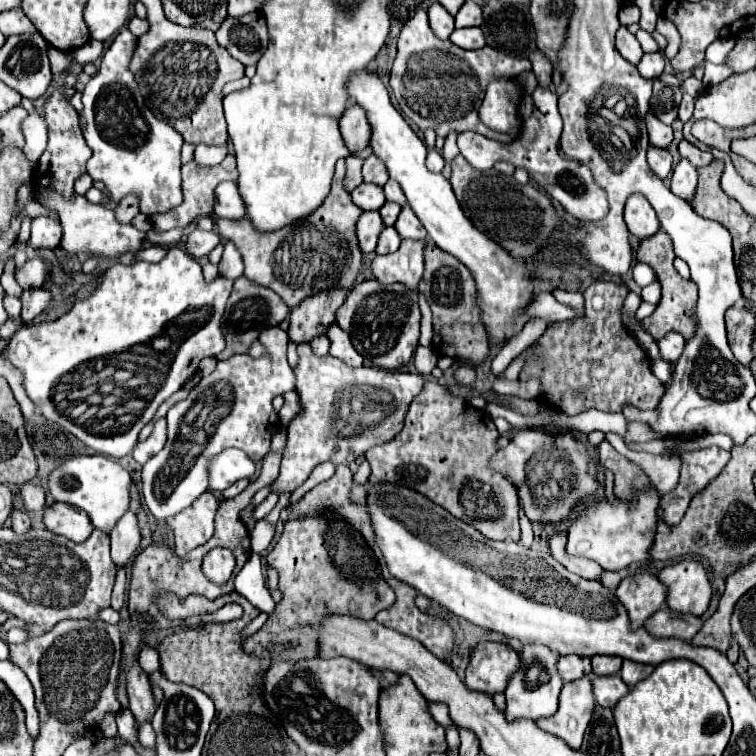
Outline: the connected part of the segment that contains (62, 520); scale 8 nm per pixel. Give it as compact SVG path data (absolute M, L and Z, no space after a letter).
M54 502L44 510L44 526L46 530L64 536L72 542L84 542L92 534L90 518L86 518L84 510L78 510L70 504Z

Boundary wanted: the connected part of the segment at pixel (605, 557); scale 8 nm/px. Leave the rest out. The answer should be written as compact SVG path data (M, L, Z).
M656 490L638 494L638 498L634 498L630 506L626 506L622 500L616 500L616 504L592 502L584 510L584 514L576 522L572 522L566 552L572 556L594 560L604 570L624 570L632 562L646 560L648 548L652 546L656 532L656 508L658 508Z

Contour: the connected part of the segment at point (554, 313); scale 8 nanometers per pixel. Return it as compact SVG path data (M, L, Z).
M540 292L532 300L528 314L532 318L544 318L550 322L560 322L560 320L578 320L580 314L576 310L570 310L570 306L556 302L556 298L550 292Z

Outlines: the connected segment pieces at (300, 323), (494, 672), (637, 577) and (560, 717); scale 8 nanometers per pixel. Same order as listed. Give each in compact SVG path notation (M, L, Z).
M330 290L326 294L308 298L308 302L302 302L298 310L290 312L290 342L304 344L316 336L328 334L328 328L336 322L336 310L344 304L344 300L344 290Z
M480 642L470 656L466 668L466 686L476 692L496 694L504 692L506 682L514 670L520 670L518 652L502 642Z
M638 572L620 582L616 596L624 602L632 628L640 628L656 610L666 604L668 588L654 574Z
M580 678L562 686L558 712L550 718L540 718L536 724L558 738L562 738L570 748L578 750L584 738L584 730L590 724L590 714L594 710L594 694L588 678Z

